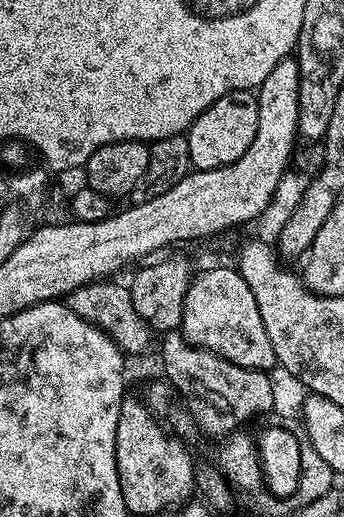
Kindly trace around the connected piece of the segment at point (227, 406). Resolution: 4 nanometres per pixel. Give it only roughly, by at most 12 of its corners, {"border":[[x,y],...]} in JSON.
{"border":[[165,332],[163,376],[220,439],[271,411],[265,370]]}

